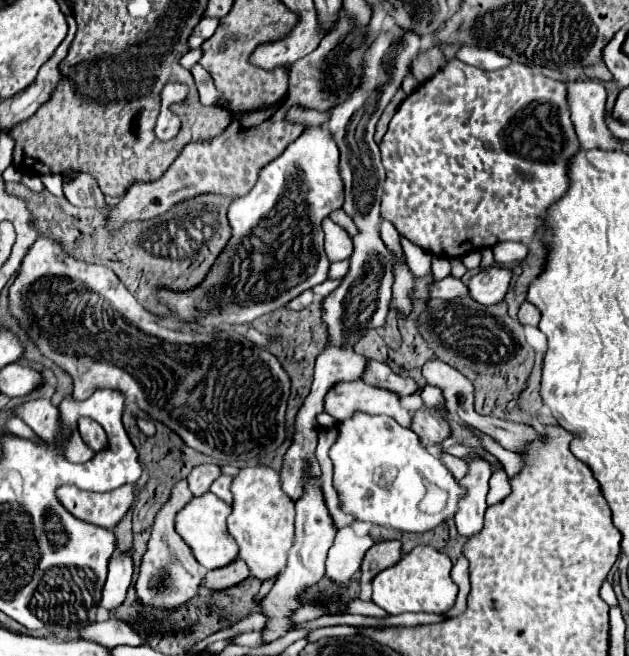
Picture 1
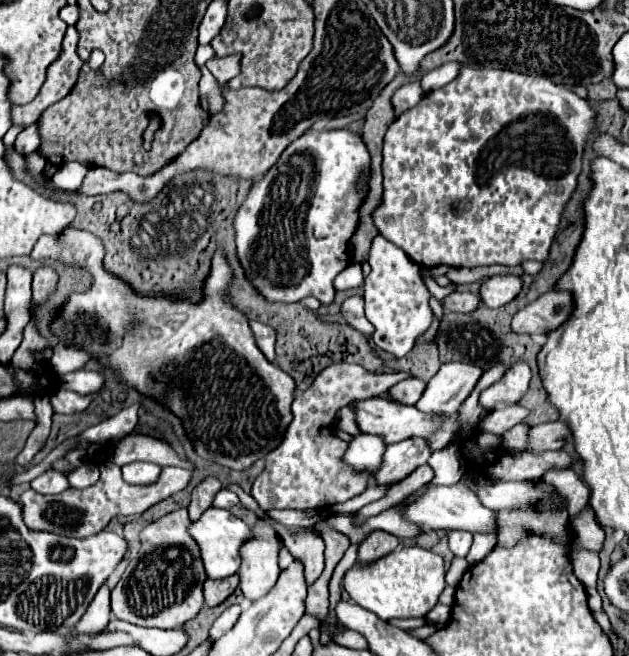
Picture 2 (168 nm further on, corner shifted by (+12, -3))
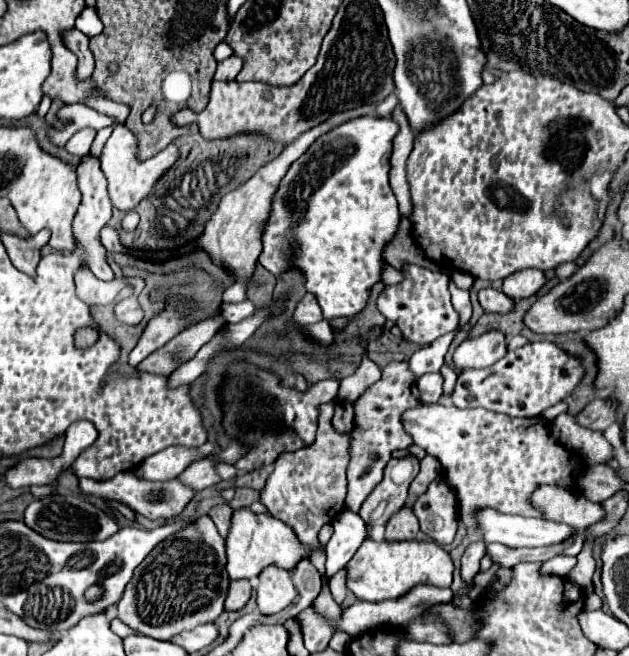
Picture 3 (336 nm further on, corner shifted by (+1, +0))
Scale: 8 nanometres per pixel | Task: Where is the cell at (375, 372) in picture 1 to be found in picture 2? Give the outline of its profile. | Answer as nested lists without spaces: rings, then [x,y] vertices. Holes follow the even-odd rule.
[[[406,378],[390,388],[390,394],[402,404],[416,404],[424,392],[426,384],[418,378]]]

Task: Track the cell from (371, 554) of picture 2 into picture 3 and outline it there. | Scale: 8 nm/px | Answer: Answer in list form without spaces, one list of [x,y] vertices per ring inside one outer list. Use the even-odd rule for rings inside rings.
[[[405,505],[401,511],[397,511],[385,529],[387,541],[413,541],[419,535],[419,523],[415,515],[411,515],[411,507]]]

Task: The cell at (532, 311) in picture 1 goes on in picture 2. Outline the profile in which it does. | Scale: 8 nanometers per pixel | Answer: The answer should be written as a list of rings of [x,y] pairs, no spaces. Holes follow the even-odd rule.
[[[550,290],[514,314],[512,330],[516,334],[548,334],[552,328],[562,326],[572,310],[574,298],[570,292]]]

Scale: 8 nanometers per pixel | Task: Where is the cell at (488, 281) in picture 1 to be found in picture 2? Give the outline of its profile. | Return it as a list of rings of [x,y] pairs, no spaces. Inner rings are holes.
[[[498,274],[490,276],[482,288],[480,288],[480,298],[486,306],[490,308],[500,308],[514,300],[522,290],[522,278],[514,274]]]

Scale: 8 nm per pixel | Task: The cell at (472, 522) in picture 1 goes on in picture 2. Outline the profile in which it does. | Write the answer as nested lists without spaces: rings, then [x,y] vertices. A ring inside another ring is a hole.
[[[450,530],[448,540],[450,540],[450,550],[454,552],[454,556],[466,558],[466,554],[468,554],[468,550],[472,546],[472,534],[462,532],[462,530]]]

